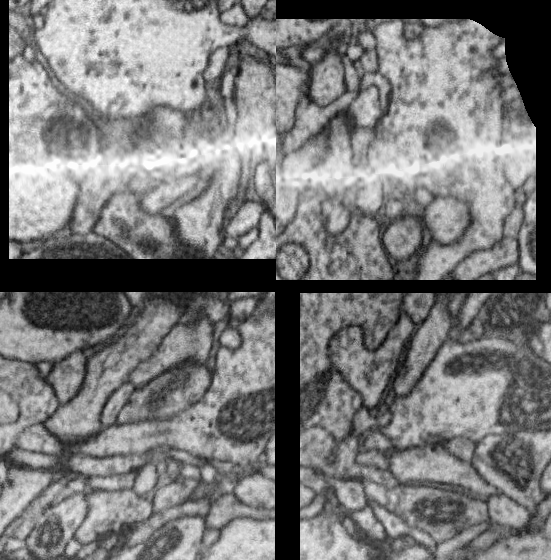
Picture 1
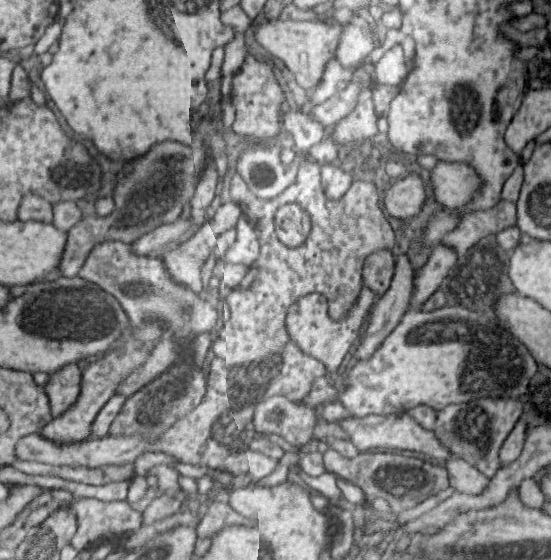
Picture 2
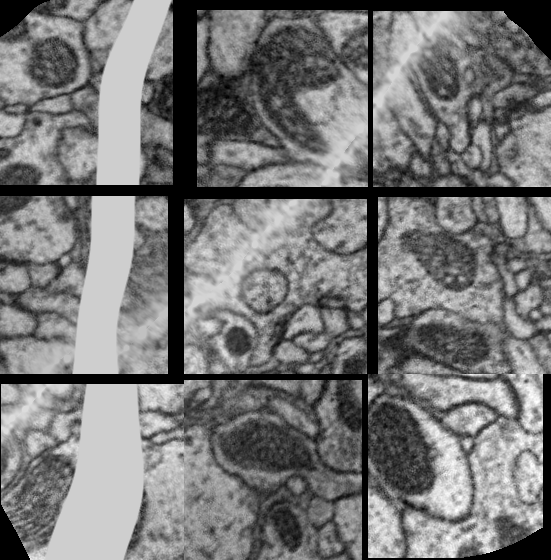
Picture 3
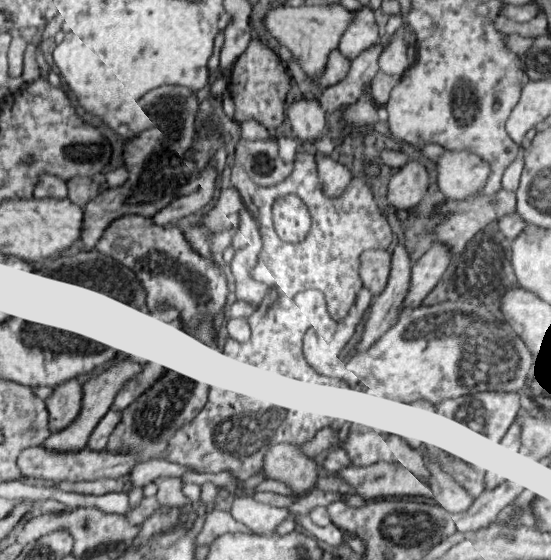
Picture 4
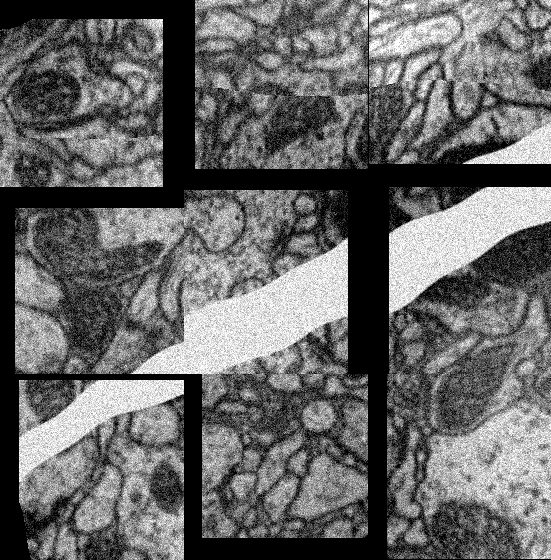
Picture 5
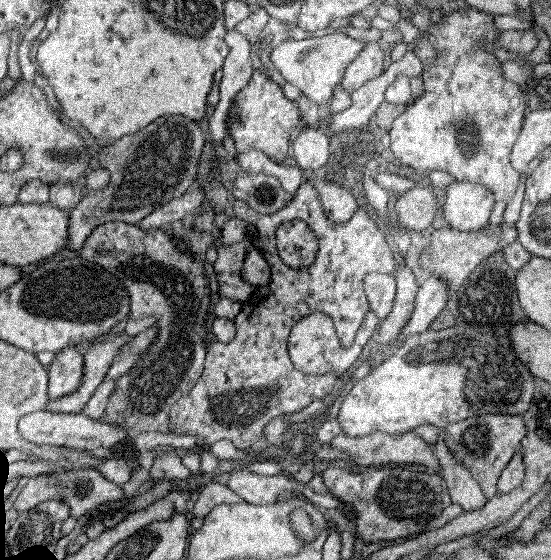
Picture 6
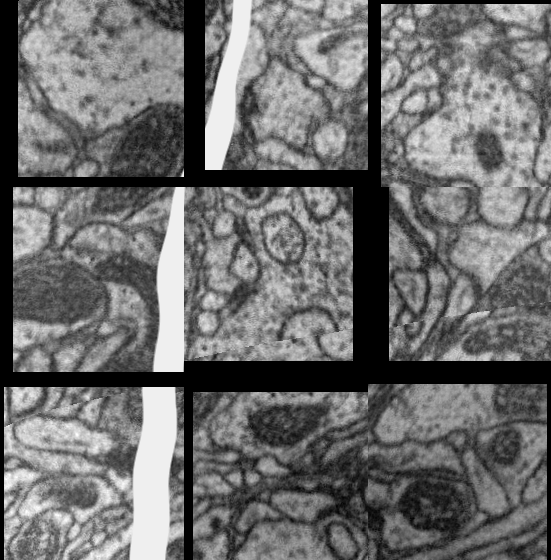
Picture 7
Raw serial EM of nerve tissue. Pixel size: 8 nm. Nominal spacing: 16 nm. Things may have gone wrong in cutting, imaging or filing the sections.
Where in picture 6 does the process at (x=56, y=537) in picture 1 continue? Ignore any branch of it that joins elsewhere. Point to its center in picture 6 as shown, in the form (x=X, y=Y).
(x=34, y=538)

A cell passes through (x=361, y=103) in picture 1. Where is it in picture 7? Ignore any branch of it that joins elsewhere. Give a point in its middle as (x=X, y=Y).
(x=416, y=104)

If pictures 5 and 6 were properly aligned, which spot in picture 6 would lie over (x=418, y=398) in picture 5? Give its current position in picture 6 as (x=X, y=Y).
(x=207, y=167)

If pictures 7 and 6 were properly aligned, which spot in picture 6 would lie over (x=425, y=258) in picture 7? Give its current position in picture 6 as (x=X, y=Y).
(x=395, y=263)

